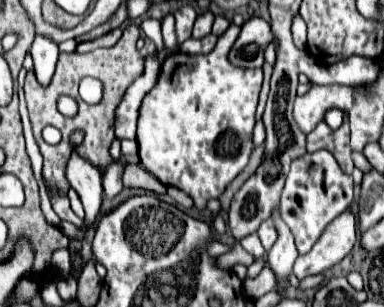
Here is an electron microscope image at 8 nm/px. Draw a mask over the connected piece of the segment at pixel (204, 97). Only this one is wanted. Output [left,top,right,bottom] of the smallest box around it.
[138,24,262,210]

